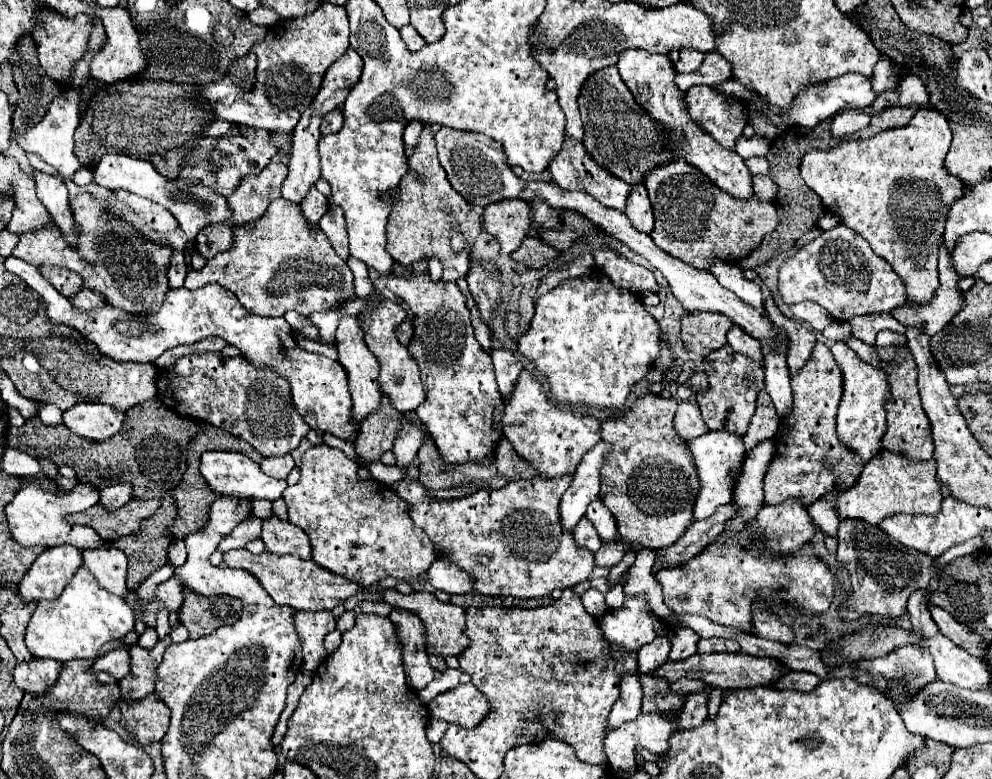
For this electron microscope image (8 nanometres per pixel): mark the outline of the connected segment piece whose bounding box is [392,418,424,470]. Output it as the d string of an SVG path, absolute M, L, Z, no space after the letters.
M406 418L402 420L402 430L398 432L396 440L394 440L394 448L392 452L396 454L396 466L402 470L406 466L412 464L412 460L416 458L416 452L420 448L424 440L424 434L420 428L416 428L412 422L408 422Z

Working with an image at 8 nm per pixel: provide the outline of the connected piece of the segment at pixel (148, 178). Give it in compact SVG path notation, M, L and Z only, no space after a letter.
M108 152L102 156L100 164L94 168L94 182L100 184L102 188L108 190L128 190L134 192L142 198L148 198L160 206L164 206L182 226L182 230L186 232L188 240L196 240L198 232L204 230L210 224L224 224L230 222L232 218L232 208L228 204L228 198L218 194L216 190L200 184L200 182L184 182L180 184L178 180L170 180L162 174L158 174L158 170L146 162L146 160L138 160L138 158L130 158L124 154L114 154Z

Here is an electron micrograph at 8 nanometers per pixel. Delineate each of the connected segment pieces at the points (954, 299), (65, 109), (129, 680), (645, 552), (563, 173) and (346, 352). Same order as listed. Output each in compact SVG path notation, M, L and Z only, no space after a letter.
M943 238L939 250L938 272L940 288L930 304L914 306L906 302L902 308L898 308L898 312L892 312L892 316L902 324L926 322L926 332L930 332L930 336L938 334L946 324L950 324L950 320L964 306L964 296L962 290L958 288L960 274L954 270L952 258L946 254Z
M96 18L96 28L94 28L94 32L92 32L92 42L88 44L88 52L86 52L84 60L80 60L78 68L74 70L72 84L66 88L64 96L62 96L62 98L54 98L54 102L50 104L46 116L44 116L36 126L32 126L30 130L26 130L26 134L14 134L16 142L18 142L26 152L32 152L32 154L36 154L40 160L44 160L44 162L48 162L50 166L54 166L54 168L58 170L58 174L60 174L66 182L72 180L74 174L82 168L80 160L78 160L76 154L74 154L74 130L76 130L76 126L78 126L78 122L80 122L80 118L78 118L78 102L80 102L80 90L82 90L82 86L90 80L90 70L88 70L88 66L90 66L92 56L100 50L98 42L100 42L102 32L104 32L104 30L102 30L102 24L100 24L100 18Z
M170 636L160 638L154 648L142 648L142 646L130 648L130 674L118 682L122 698L140 700L154 690L156 668L162 662L162 654L168 644L172 644Z
M646 546L638 548L636 560L628 570L628 580L624 584L624 594L628 594L628 596L644 596L658 616L668 618L672 614L662 604L662 588L660 588L660 584L656 582L656 578L652 574L654 556L656 556L656 552L652 548L646 548Z
M566 136L562 154L558 154L550 164L550 174L552 174L554 182L564 190L580 190L580 192L594 196L602 206L616 208L620 212L626 210L626 200L628 200L628 194L632 188L626 182L618 180L616 176L610 176L604 168L598 168L598 164L594 164L594 160L590 160L590 156L586 156L584 144L578 140L570 140Z
M350 316L342 318L338 324L338 330L336 330L336 338L338 338L338 362L342 366L346 366L348 380L350 380L350 394L352 394L352 402L354 402L354 418L358 418L358 422L362 422L380 404L380 392L378 392L380 364L378 364L376 356L368 350L366 342L364 342L364 334L360 332L356 318L350 318Z

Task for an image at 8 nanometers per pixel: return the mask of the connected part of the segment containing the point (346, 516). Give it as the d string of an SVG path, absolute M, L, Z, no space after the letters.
M326 444L312 446L302 456L298 484L288 486L282 494L284 502L290 502L288 504L290 522L300 526L310 536L312 560L318 566L364 586L380 582L386 576L414 578L426 572L430 564L436 560L434 544L430 542L426 532L422 532L422 528L418 528L410 520L410 516L406 516L406 504L402 504L402 500L398 500L398 496L394 496L388 486L378 484L376 480L358 482L356 470L358 464L346 458L340 450L330 448Z

